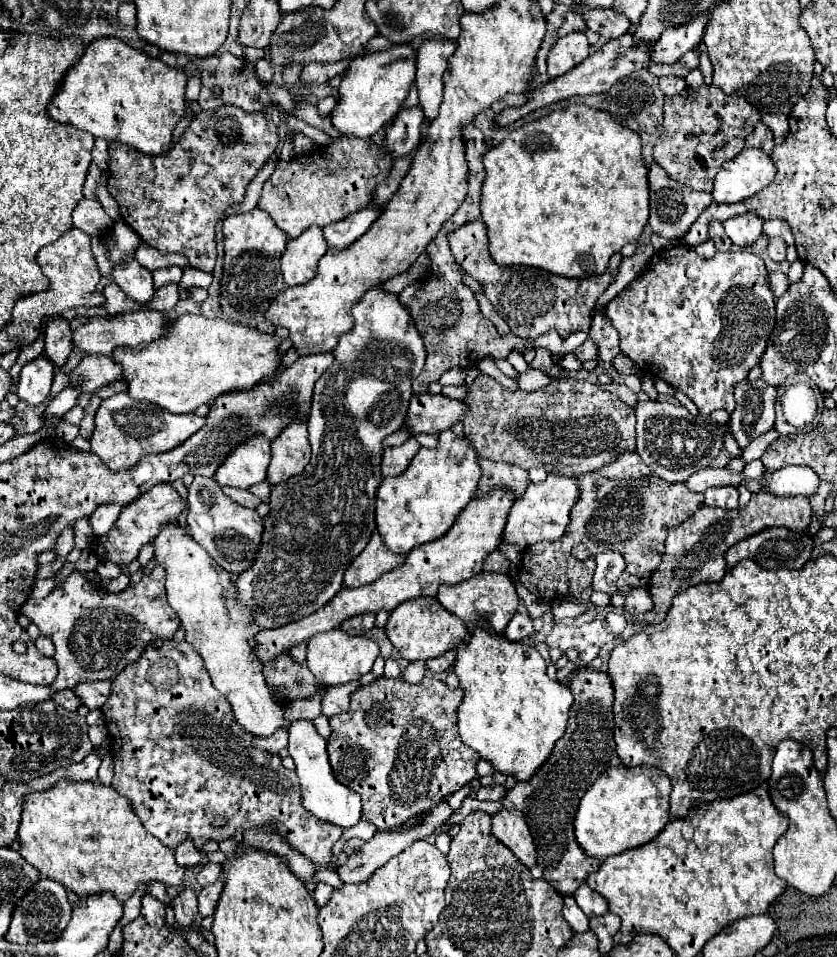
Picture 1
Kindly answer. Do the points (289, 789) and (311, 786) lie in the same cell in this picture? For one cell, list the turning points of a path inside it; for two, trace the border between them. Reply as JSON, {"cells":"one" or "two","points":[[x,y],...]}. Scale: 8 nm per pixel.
{"cells":"two","points":[[296,771],[300,783],[300,792],[302,792],[301,803],[303,807],[315,815],[316,818],[345,828]]}

